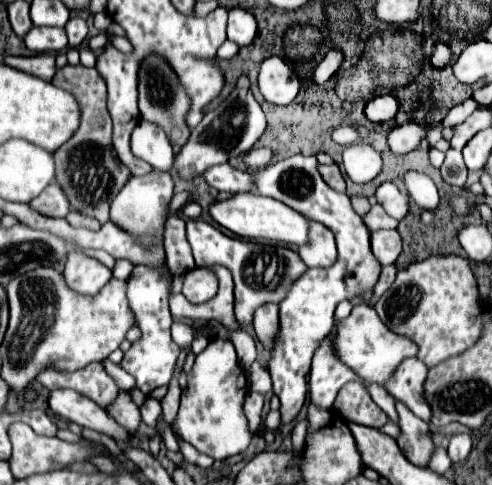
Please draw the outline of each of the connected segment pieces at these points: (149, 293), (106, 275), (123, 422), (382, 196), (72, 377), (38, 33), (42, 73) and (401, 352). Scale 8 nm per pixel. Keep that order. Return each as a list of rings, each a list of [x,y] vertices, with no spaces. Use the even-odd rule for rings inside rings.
[[[165,264],[163,269],[153,269],[145,265],[133,268],[129,276],[127,298],[131,310],[137,316],[137,326],[143,330],[143,338],[131,346],[131,350],[123,356],[121,368],[129,372],[137,380],[137,388],[143,394],[149,394],[157,386],[165,386],[175,368],[179,346],[171,340],[171,312],[169,312],[169,288],[173,276]],[[170,275],[170,276],[168,276]]]
[[[71,252],[63,276],[71,290],[83,296],[95,296],[111,280],[111,270],[95,258],[89,258],[81,252]]]
[[[121,390],[119,396],[105,410],[129,434],[135,434],[139,430],[139,424],[142,422],[139,406],[131,400],[131,396],[127,392]]]
[[[383,182],[377,188],[377,202],[385,208],[385,212],[397,220],[405,218],[409,212],[409,202],[407,196],[397,188],[393,182]]]
[[[93,362],[81,370],[75,370],[75,372],[61,372],[55,368],[43,368],[37,374],[37,380],[47,390],[71,388],[71,390],[95,400],[101,408],[105,408],[111,402],[111,398],[115,398],[115,392],[119,390],[101,362]]]
[[[31,28],[23,42],[33,52],[61,52],[67,48],[67,34],[63,28]]]
[[[37,54],[37,56],[7,56],[5,64],[11,68],[17,68],[21,72],[39,76],[47,82],[53,80],[57,66],[55,66],[55,56],[53,54]]]
[[[359,304],[353,308],[353,312],[339,322],[339,332],[337,332],[337,340],[335,340],[335,348],[339,352],[339,358],[353,368],[359,376],[363,376],[365,382],[377,382],[383,384],[391,370],[395,370],[401,360],[415,356],[417,348],[411,340],[391,332],[381,318],[377,316],[377,312],[373,308],[369,308],[367,304]]]

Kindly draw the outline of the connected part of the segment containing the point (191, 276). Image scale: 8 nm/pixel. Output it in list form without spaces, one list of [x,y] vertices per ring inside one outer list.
[[[189,270],[183,278],[183,296],[191,304],[205,304],[217,296],[217,276],[209,270]]]

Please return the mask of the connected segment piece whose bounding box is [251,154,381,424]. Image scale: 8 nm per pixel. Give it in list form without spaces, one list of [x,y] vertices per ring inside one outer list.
[[[295,154],[283,158],[269,164],[267,168],[251,172],[251,178],[255,184],[255,190],[251,192],[277,198],[297,212],[303,212],[307,218],[333,230],[339,250],[337,262],[331,268],[307,268],[307,272],[291,284],[283,302],[279,302],[279,332],[273,340],[275,344],[271,350],[269,374],[273,378],[273,390],[281,400],[283,424],[289,424],[297,418],[305,404],[309,364],[315,348],[319,346],[319,340],[323,340],[323,336],[331,330],[331,320],[337,304],[341,300],[351,300],[365,290],[371,290],[381,274],[381,264],[375,260],[375,256],[371,256],[369,228],[365,226],[363,218],[353,210],[347,194],[339,194],[323,182],[315,156]]]

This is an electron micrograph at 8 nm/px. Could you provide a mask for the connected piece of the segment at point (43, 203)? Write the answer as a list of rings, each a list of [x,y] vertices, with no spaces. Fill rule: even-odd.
[[[51,184],[51,188],[45,188],[43,194],[39,194],[35,200],[31,200],[31,208],[37,208],[37,212],[53,218],[65,218],[71,210],[71,204],[59,188],[59,184]]]

